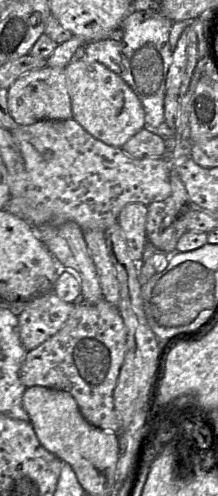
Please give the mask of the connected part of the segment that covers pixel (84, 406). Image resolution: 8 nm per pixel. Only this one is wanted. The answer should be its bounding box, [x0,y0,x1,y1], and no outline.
[19,299,127,433]

